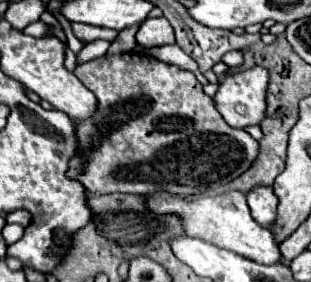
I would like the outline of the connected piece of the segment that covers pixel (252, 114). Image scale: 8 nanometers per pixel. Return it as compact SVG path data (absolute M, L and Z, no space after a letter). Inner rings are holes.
M253 67L245 73L225 77L213 97L223 119L237 129L259 125L265 115L265 87L269 73L263 67Z

